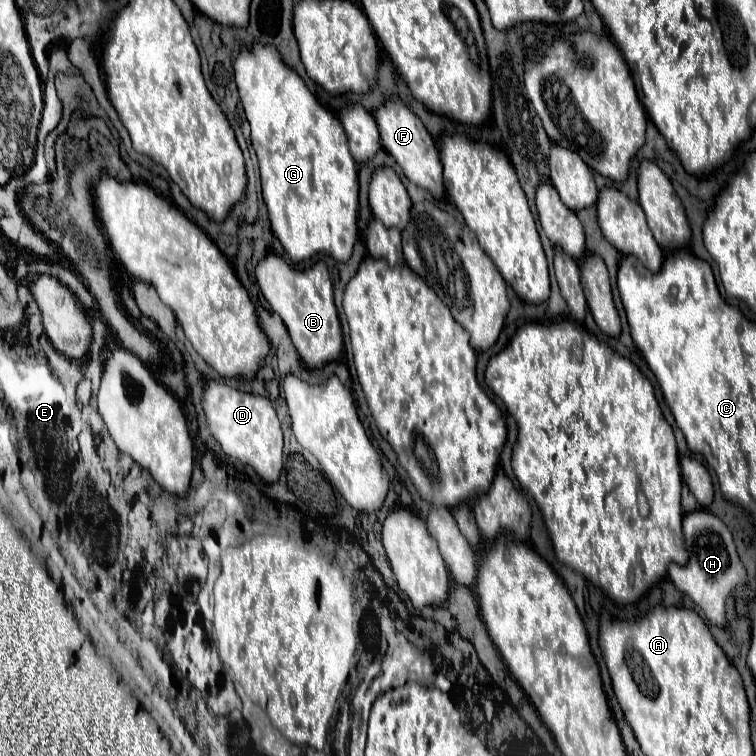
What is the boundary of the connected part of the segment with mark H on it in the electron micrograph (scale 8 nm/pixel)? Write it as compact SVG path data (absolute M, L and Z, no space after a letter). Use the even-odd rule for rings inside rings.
M695 510L685 514L683 532L689 552L689 562L685 566L669 564L669 578L673 584L687 594L707 616L707 620L719 628L727 626L725 618L725 602L735 586L747 582L747 572L737 556L735 542L731 538L729 528L709 510Z

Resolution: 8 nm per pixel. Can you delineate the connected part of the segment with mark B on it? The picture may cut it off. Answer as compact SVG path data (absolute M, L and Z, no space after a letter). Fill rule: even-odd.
M269 254L257 266L257 282L265 300L287 326L299 358L307 368L317 370L339 356L343 348L341 324L335 310L331 277L324 262L319 261L312 267L301 270L289 266L279 256Z

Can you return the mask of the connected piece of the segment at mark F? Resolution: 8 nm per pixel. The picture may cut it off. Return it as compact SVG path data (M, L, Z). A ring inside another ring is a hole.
M397 96L387 100L385 106L375 112L375 120L379 126L383 148L395 158L395 162L401 166L403 174L413 184L427 190L433 198L443 198L445 186L443 186L443 178L441 178L443 170L441 170L441 160L439 160L439 148L437 148L435 140L431 138L431 134L427 132L427 128L423 126L423 122Z

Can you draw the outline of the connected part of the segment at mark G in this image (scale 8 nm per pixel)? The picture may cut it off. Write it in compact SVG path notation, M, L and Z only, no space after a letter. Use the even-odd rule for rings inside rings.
M255 44L251 50L239 52L233 60L233 68L243 110L251 124L251 142L259 158L263 200L269 210L273 234L279 238L293 264L299 264L317 252L325 252L337 262L347 262L359 236L359 180L358 166L349 154L339 118L317 102L301 76L285 66L279 54L269 46Z

